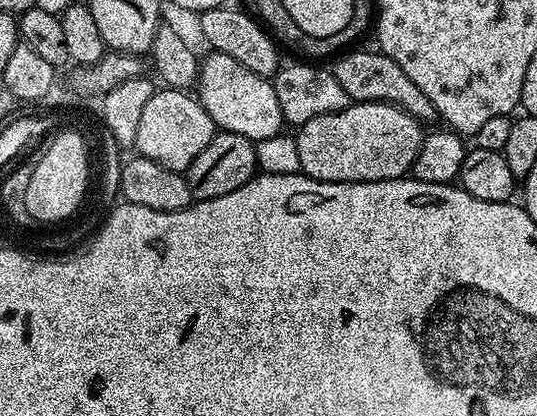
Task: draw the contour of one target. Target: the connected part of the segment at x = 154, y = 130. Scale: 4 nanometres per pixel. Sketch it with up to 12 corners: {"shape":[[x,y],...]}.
{"shape":[[159,88],[141,111],[134,149],[183,172],[213,140],[198,97]]}

